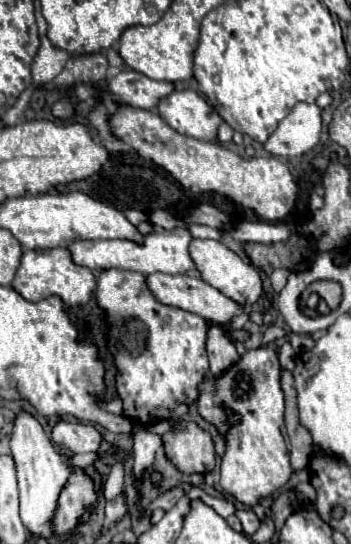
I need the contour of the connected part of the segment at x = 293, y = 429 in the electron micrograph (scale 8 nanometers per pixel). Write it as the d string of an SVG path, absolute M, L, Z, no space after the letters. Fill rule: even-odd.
M283 371L281 375L281 387L285 391L285 425L291 439L291 465L295 471L301 471L309 465L309 457L313 451L311 435L299 421L297 413L297 391L293 387L293 373Z

